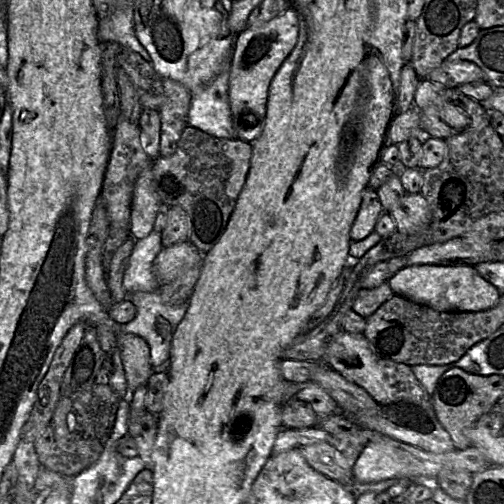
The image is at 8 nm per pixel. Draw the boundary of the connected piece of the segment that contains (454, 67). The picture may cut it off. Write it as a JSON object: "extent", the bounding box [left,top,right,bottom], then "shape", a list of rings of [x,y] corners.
{"extent":[427,61,485,88],"shape":[[[443,61],[441,65],[434,68],[427,78],[445,87],[456,88],[461,84],[473,81],[485,81],[483,70],[470,61]]]}

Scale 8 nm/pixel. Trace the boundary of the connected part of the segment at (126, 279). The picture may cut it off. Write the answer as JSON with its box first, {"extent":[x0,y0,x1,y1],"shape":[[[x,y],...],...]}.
{"extent":[123,230,163,299],"shape":[[[153,230],[147,237],[136,240],[123,276],[123,288],[126,292],[126,299],[128,294],[134,292],[153,292],[159,289],[160,282],[153,272],[153,262],[163,249],[161,234],[162,232]]]}

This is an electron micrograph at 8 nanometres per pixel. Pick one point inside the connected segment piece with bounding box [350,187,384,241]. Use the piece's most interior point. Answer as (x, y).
(370, 210)

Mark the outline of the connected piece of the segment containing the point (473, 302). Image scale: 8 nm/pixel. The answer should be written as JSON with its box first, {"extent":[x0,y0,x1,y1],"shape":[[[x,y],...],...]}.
{"extent":[389,264,499,312],"shape":[[[434,264],[406,266],[389,280],[394,294],[443,312],[476,312],[493,308],[499,298],[498,289],[483,278],[472,265],[445,266]]]}

